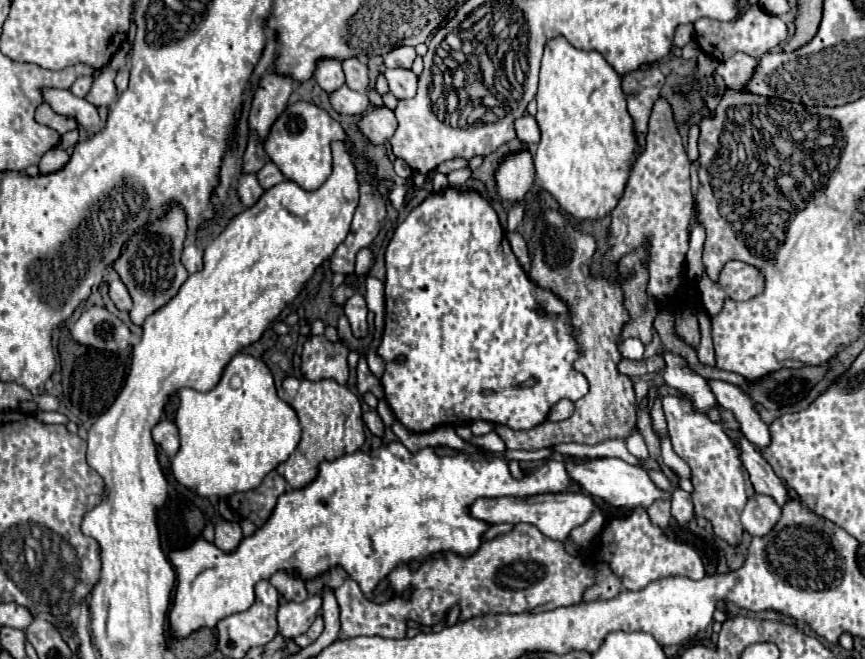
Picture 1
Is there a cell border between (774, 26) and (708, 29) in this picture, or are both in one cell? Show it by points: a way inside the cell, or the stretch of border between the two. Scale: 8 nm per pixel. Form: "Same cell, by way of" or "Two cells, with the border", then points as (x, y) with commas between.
Same cell, by way of (773, 30), (761, 40), (745, 45)

